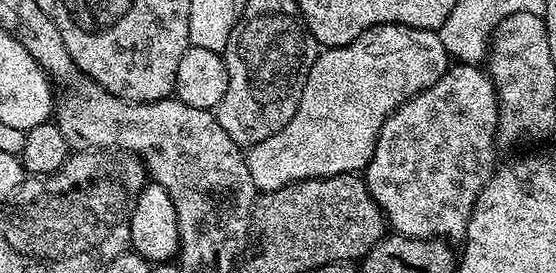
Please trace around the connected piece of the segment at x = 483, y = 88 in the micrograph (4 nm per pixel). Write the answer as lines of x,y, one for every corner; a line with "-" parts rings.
456,63
449,66
448,71
434,85
430,85
422,93
418,93
412,99
407,99
404,104
385,121
380,130
378,141
374,145
374,153
370,157
366,168
366,182
374,201
382,209
387,226
397,235
405,235
408,239
443,239
445,241
463,240
470,213
474,209
476,199
482,193
486,181
492,176
498,166
496,160
496,147
498,148
498,117
500,116
500,102
496,100
496,86
492,83
492,77
483,66
475,63

